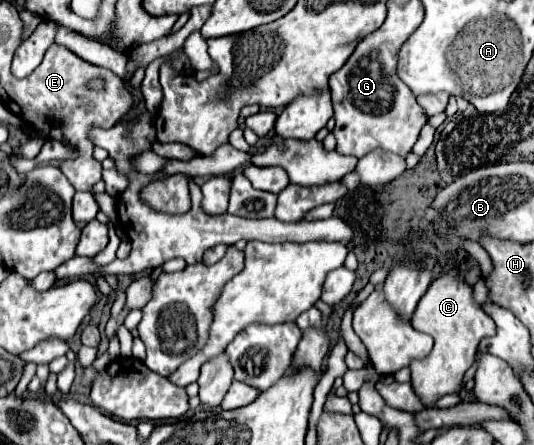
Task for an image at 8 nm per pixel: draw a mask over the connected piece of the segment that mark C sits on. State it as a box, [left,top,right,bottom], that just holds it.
[411,274,493,408]

